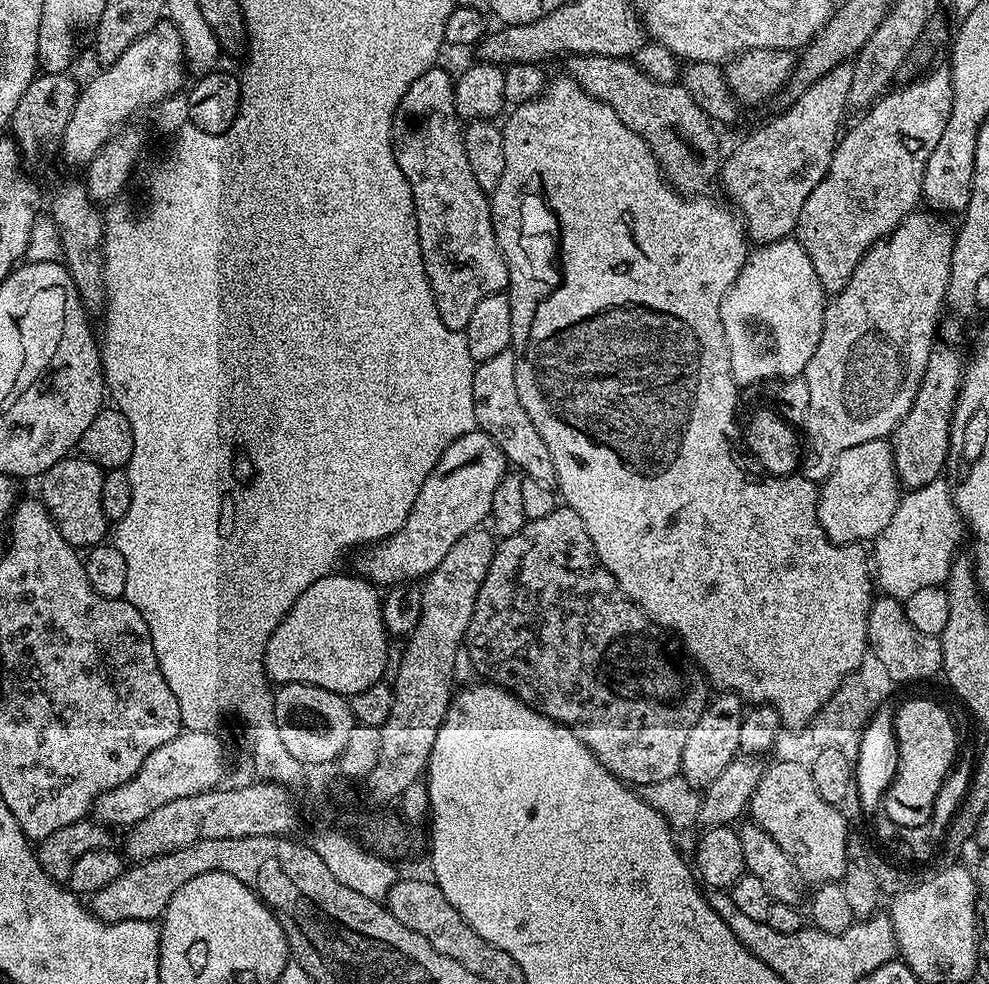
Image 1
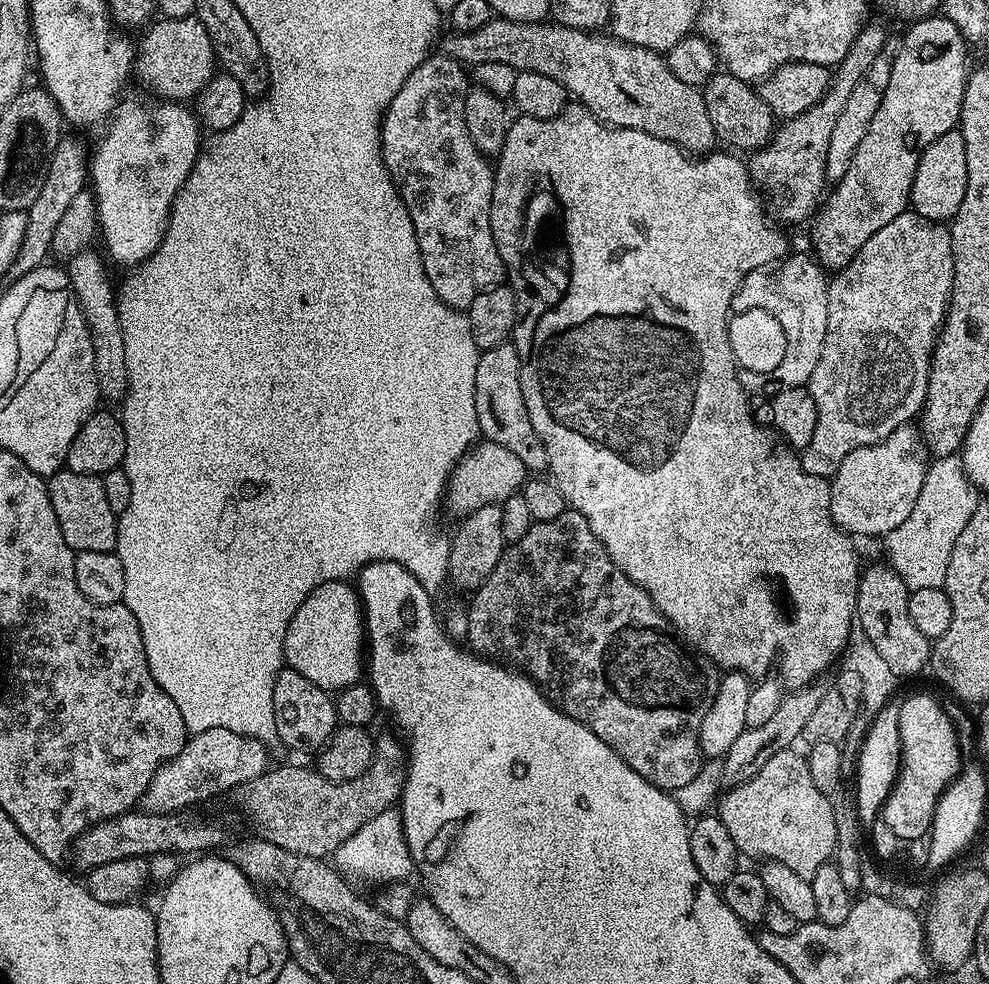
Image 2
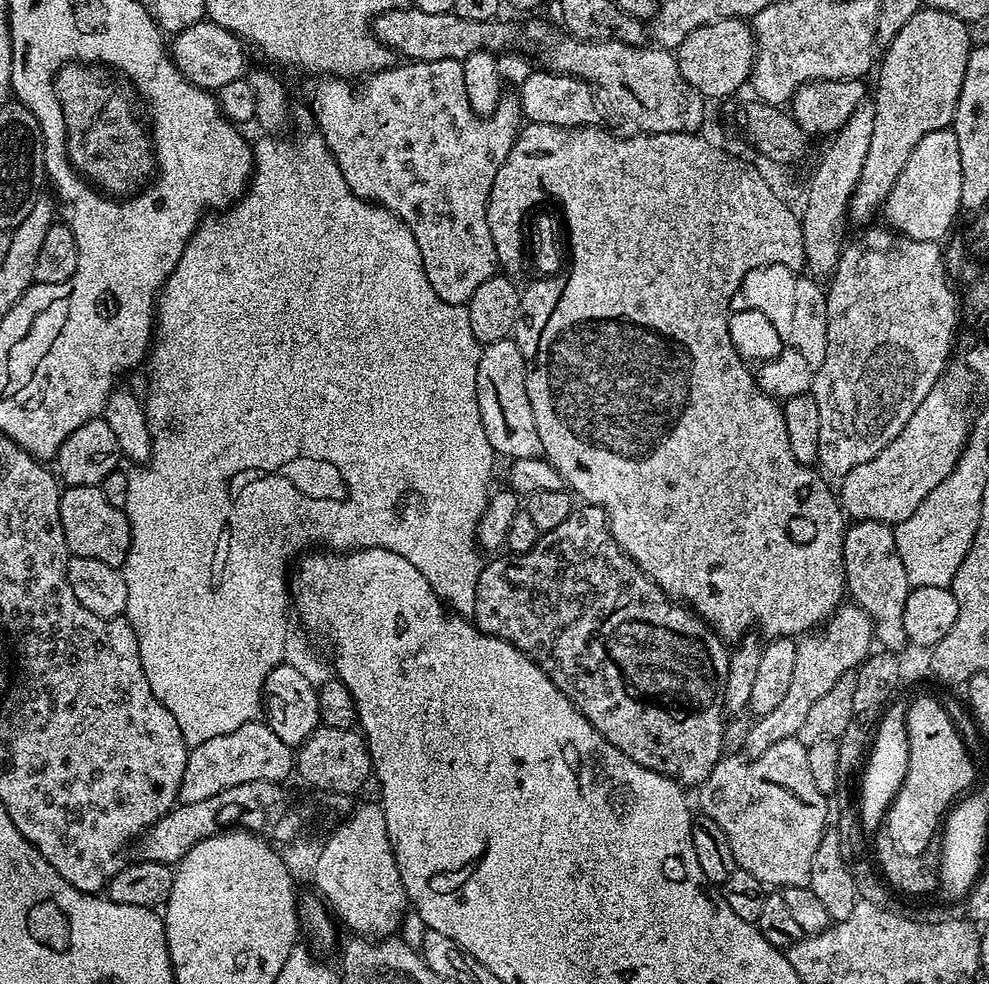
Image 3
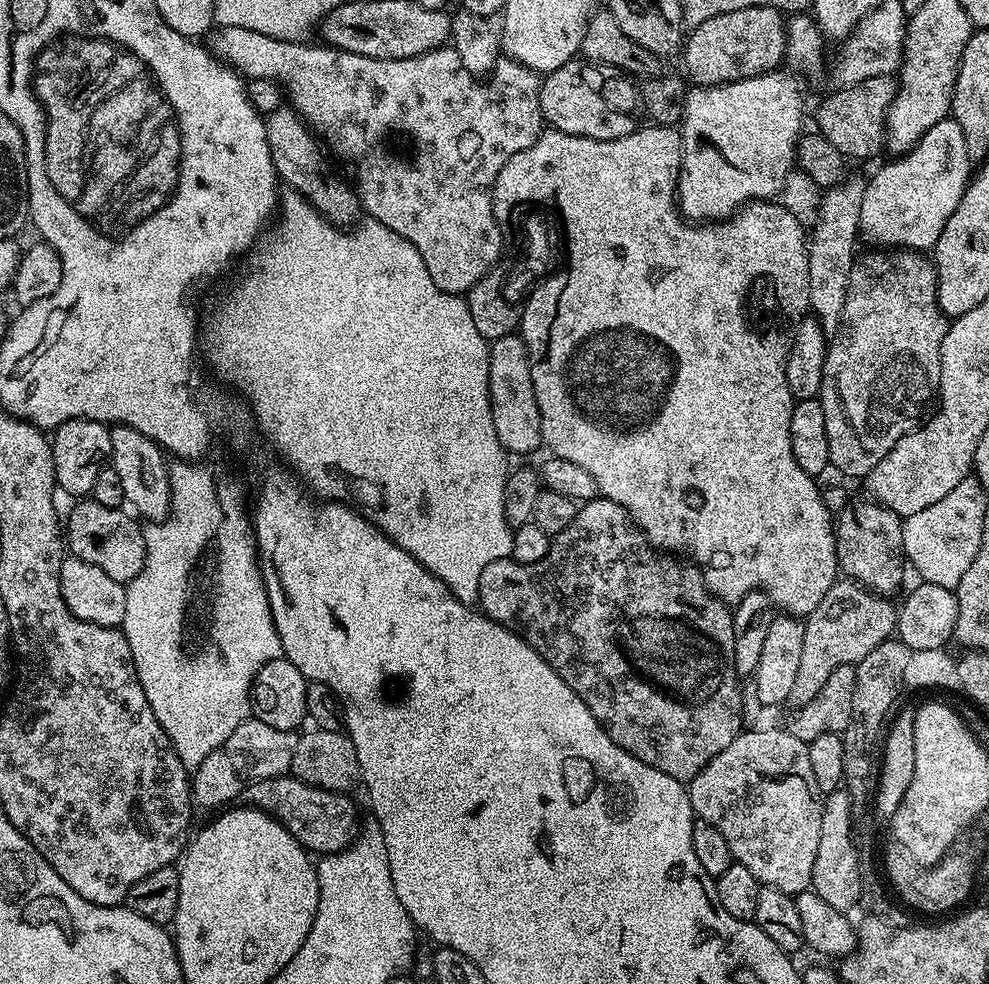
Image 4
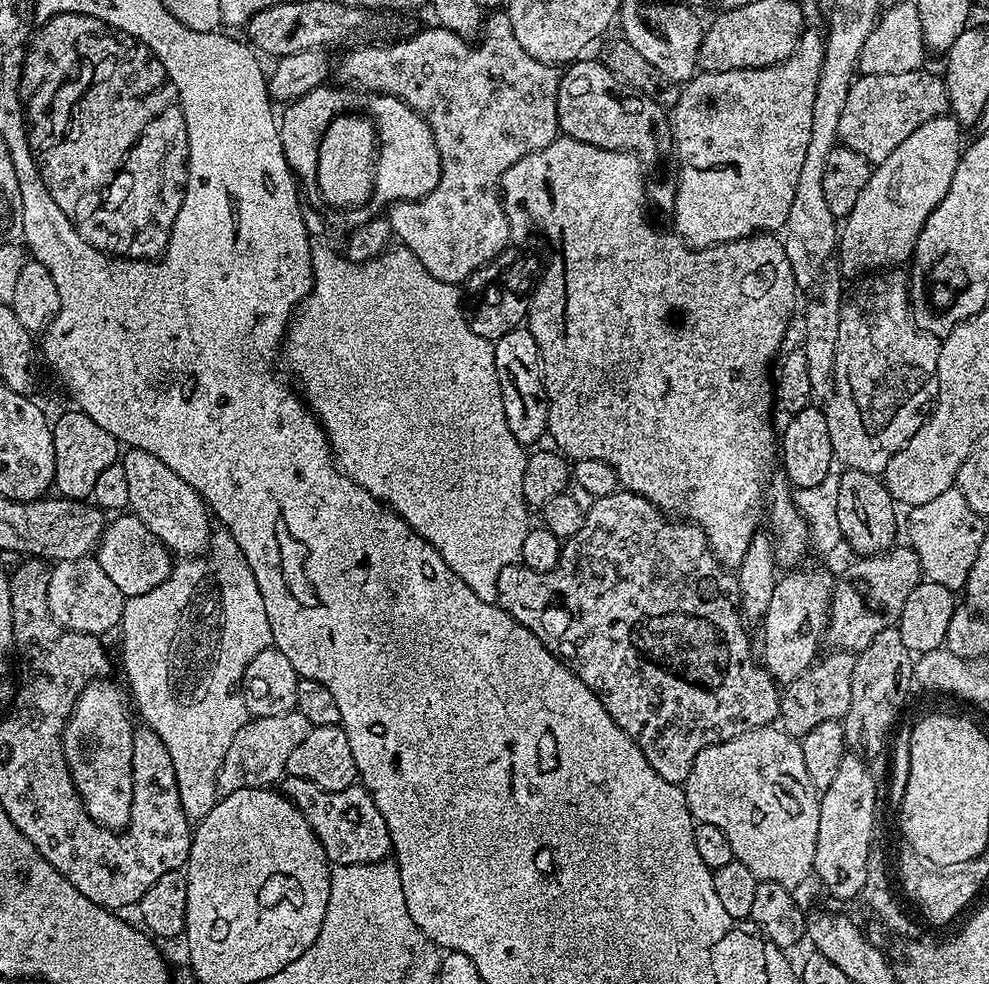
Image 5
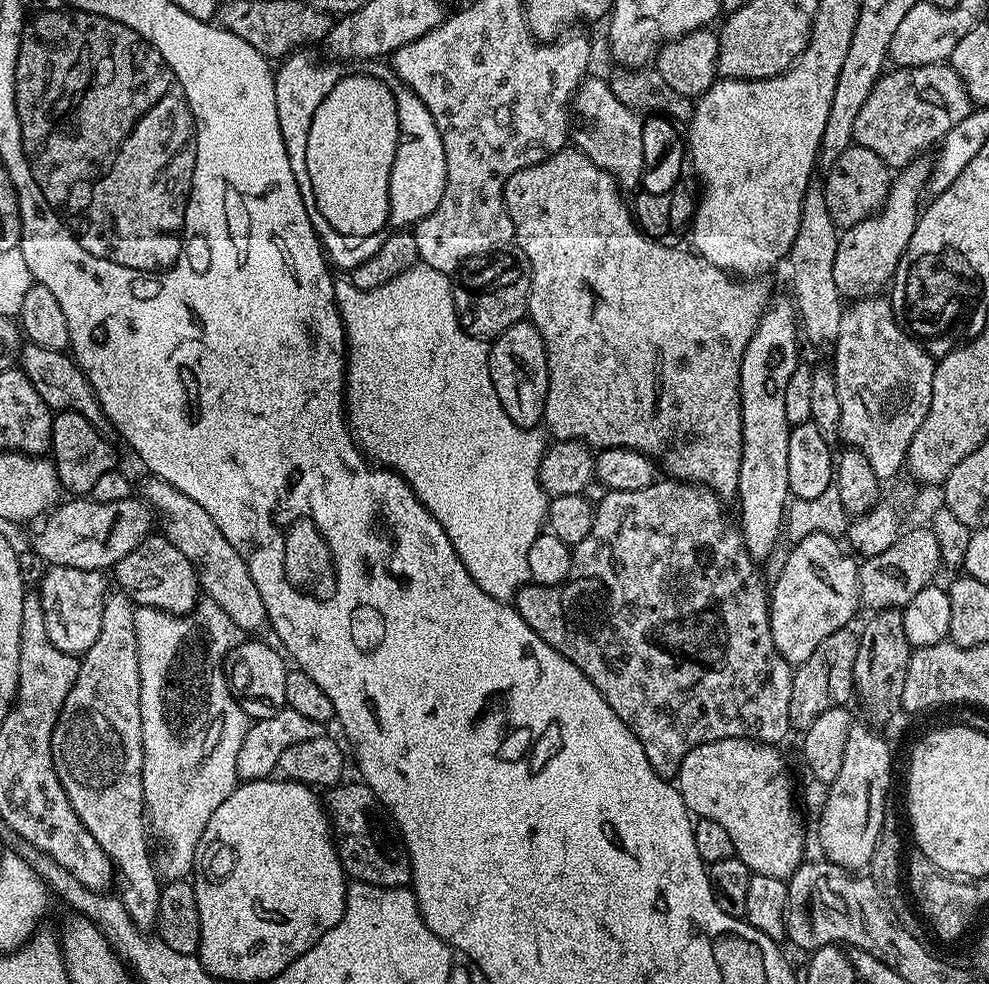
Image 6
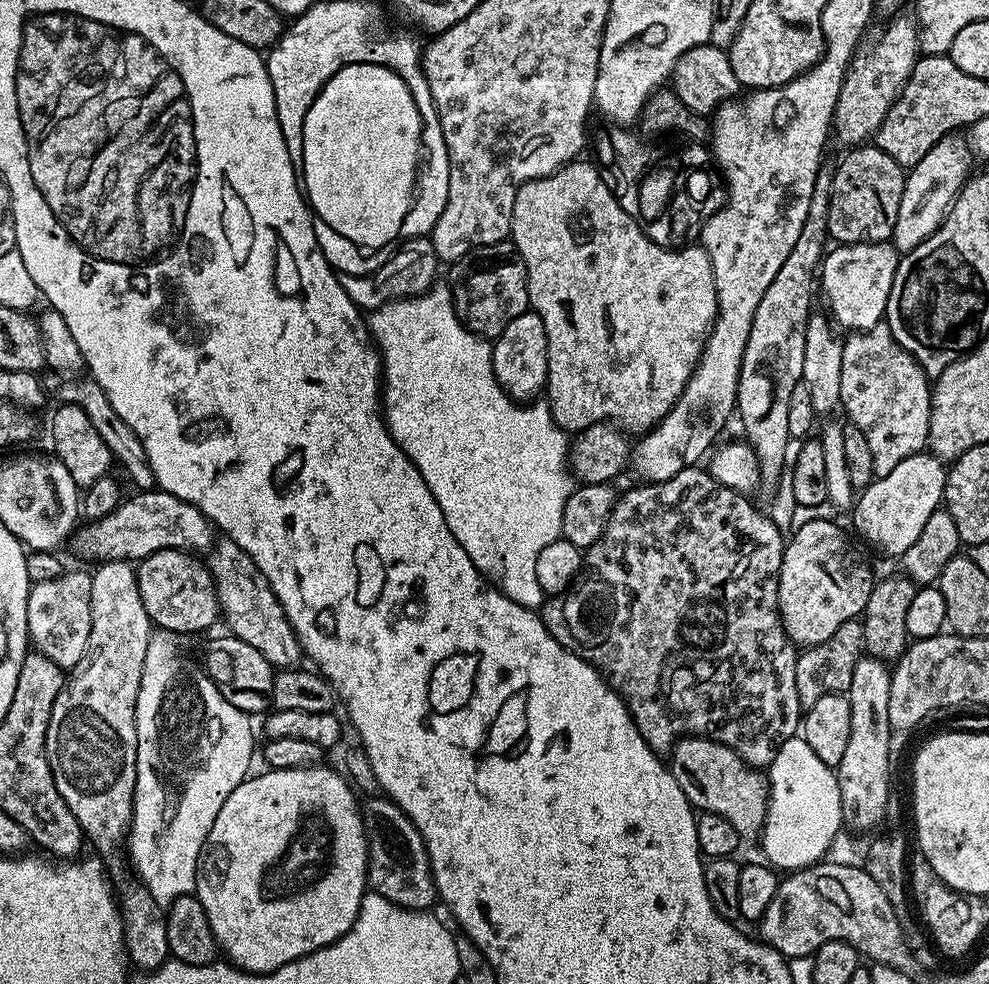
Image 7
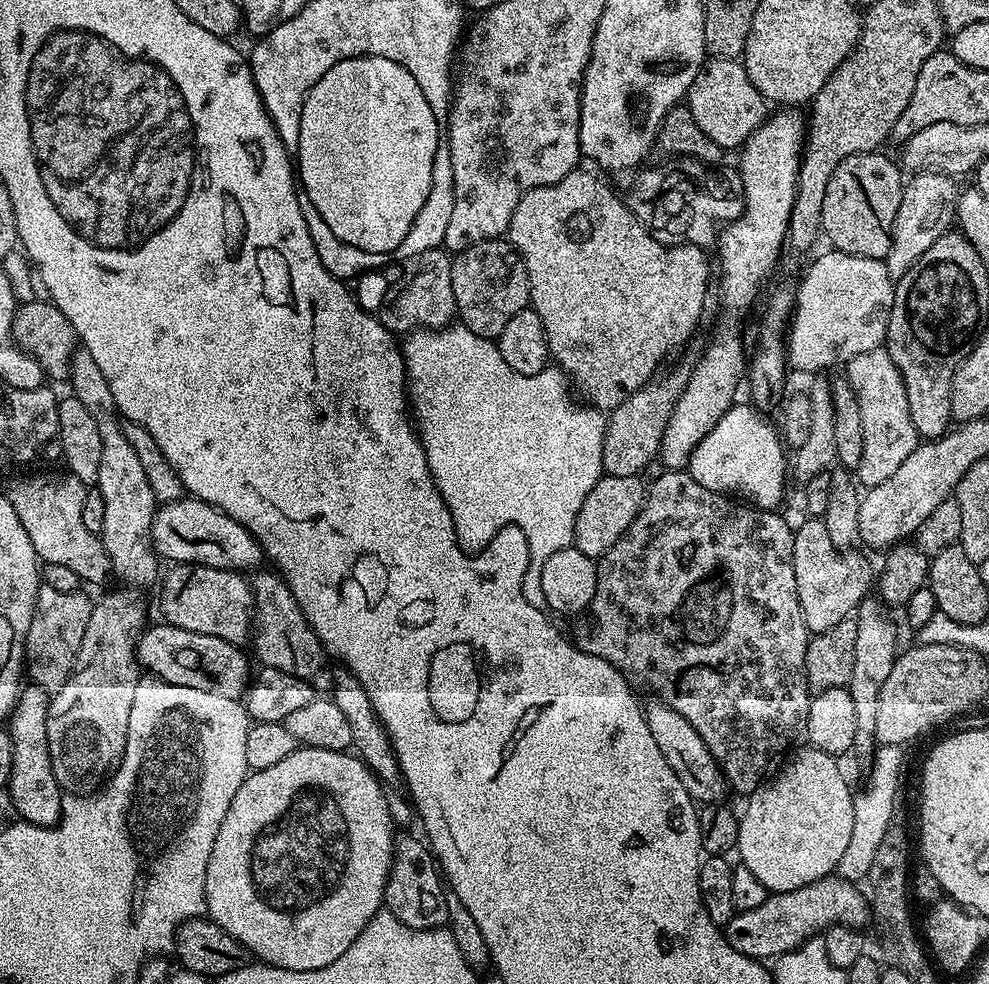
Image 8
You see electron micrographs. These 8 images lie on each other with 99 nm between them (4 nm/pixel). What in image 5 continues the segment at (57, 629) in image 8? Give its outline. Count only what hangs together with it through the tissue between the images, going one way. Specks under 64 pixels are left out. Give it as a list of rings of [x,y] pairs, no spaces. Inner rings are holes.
[[[91,555],[77,560],[61,560],[50,568],[50,614],[60,627],[69,632],[81,632],[87,636],[103,637],[104,632],[115,629],[122,618],[125,597],[110,582],[110,578],[102,571],[102,566]]]

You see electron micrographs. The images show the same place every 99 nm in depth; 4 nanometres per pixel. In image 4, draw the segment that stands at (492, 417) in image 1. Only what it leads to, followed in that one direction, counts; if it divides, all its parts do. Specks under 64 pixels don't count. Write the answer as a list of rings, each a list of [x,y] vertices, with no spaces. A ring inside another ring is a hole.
[[[519,334],[503,336],[491,341],[488,349],[490,358],[490,382],[488,393],[494,414],[494,430],[498,430],[498,442],[504,451],[524,456],[527,452],[541,451],[540,407],[534,398],[534,382],[530,382],[530,362],[524,340]]]

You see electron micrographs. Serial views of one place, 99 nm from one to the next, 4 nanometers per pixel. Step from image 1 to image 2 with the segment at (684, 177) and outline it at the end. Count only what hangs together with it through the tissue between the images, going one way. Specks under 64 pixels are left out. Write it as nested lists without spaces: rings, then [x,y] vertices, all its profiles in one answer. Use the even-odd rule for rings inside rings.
[[[493,18],[486,22],[486,26],[478,26],[478,30],[453,31],[451,35],[443,37],[443,55],[459,60],[465,66],[502,62],[517,72],[546,74],[546,78],[554,78],[554,82],[558,82],[558,86],[562,86],[573,101],[583,104],[603,124],[613,128],[637,128],[646,134],[654,134],[654,138],[679,144],[689,154],[707,154],[717,147],[716,131],[710,122],[710,114],[706,114],[703,91],[681,82],[670,70],[667,59],[654,50],[628,44],[611,34],[600,36],[604,34],[583,32],[555,22],[527,24]]]

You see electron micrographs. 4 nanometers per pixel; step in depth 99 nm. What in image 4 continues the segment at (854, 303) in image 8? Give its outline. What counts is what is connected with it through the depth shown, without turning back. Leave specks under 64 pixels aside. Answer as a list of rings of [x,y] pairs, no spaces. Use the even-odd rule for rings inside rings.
[[[949,118],[938,122],[934,126],[930,126],[930,130],[926,130],[926,134],[922,134],[922,138],[910,151],[902,156],[889,159],[889,164],[884,164],[870,179],[865,183],[864,193],[862,194],[862,206],[860,207],[860,236],[868,239],[872,246],[879,246],[884,250],[932,250],[935,249],[938,242],[938,234],[942,234],[942,230],[946,226],[946,222],[950,218],[950,214],[954,214],[954,210],[958,210],[958,202],[964,193],[964,187],[968,185],[970,179],[970,157],[968,147],[966,146],[966,138],[962,134],[962,130],[956,127],[955,120]]]

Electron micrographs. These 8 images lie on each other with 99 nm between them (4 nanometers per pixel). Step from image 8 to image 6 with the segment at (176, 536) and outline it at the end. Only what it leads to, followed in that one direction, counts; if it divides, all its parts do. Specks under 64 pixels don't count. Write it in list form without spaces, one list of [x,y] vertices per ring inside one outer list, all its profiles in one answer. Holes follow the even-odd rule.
[[[91,498],[66,500],[57,503],[43,517],[44,525],[41,526],[40,533],[32,540],[31,547],[49,566],[70,566],[74,570],[94,570],[95,572],[115,569],[116,563],[126,558],[126,554],[130,554],[130,550],[138,547],[153,531],[154,513],[143,499],[129,498],[122,502],[106,502],[105,504],[99,504],[97,500]]]

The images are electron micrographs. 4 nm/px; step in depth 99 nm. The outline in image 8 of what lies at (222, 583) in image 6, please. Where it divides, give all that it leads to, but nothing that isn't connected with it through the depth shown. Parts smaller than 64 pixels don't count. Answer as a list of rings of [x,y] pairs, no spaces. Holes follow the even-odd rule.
[[[253,571],[250,576],[254,597],[254,640],[256,636],[256,656],[261,660],[259,663],[263,667],[310,680],[317,690],[327,689],[333,683],[334,676],[324,669],[330,660],[324,651],[323,642],[318,634],[314,634],[310,622],[302,614],[294,594],[288,589],[288,583],[274,572],[264,571]]]

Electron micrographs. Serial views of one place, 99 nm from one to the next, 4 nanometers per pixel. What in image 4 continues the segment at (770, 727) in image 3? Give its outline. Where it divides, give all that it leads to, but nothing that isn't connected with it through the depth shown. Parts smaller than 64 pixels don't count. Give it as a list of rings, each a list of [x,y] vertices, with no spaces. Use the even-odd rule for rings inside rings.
[[[837,579],[830,590],[826,590],[826,598],[822,598],[822,602],[818,602],[816,609],[803,621],[802,658],[798,661],[798,675],[794,677],[794,687],[787,703],[799,706],[810,702],[840,664],[862,662],[874,646],[889,639],[896,630],[898,611],[897,605],[892,605],[892,602],[889,597],[870,592],[854,580]]]

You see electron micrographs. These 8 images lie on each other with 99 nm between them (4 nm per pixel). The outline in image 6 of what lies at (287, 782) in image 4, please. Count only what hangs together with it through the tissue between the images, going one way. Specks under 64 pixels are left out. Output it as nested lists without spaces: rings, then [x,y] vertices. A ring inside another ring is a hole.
[[[341,782],[327,789],[326,815],[341,866],[352,880],[370,882],[374,886],[402,888],[411,885],[412,863],[408,847],[400,836],[400,827],[368,784],[355,783]]]

